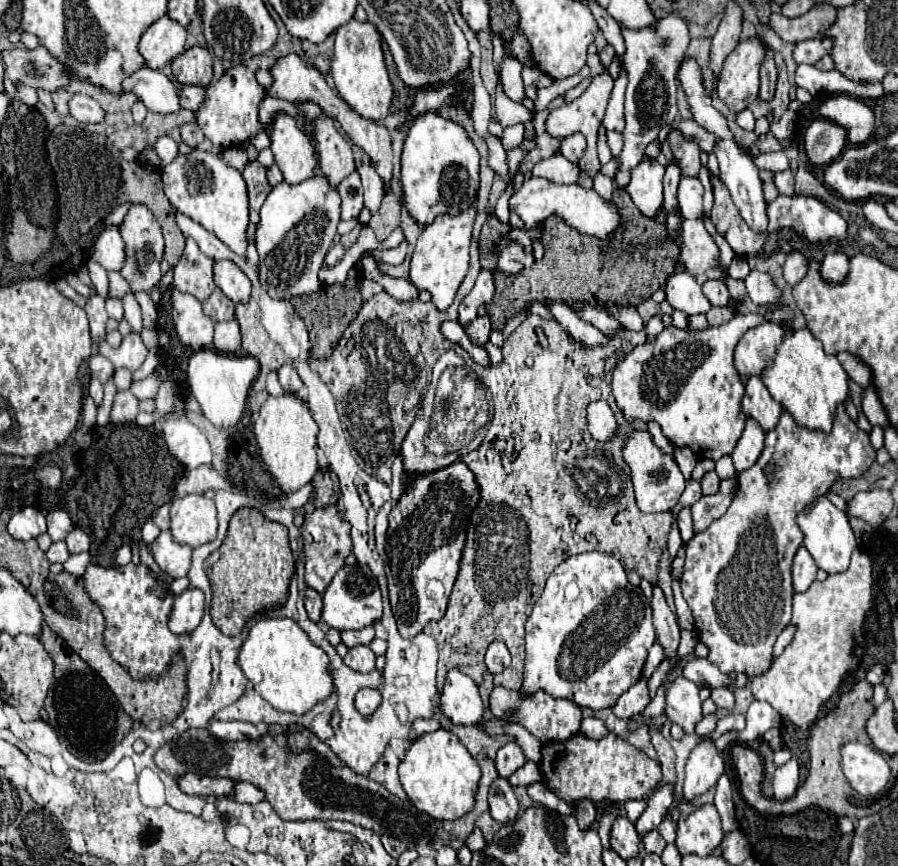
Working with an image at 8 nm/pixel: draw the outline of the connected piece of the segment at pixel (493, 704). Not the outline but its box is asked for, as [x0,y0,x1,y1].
[490,685,582,743]

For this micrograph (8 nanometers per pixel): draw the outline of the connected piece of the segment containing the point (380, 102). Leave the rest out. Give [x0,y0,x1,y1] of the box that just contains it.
[330,19,392,121]

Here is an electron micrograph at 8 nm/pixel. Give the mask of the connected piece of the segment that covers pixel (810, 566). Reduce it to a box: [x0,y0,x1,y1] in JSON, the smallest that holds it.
[792,547,818,593]

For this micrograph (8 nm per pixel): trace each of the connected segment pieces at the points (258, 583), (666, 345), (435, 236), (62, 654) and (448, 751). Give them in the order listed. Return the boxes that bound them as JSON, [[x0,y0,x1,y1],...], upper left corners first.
[[204,509,294,635],[612,307,792,461],[410,205,476,311],[40,625,132,761],[398,729,480,821]]

